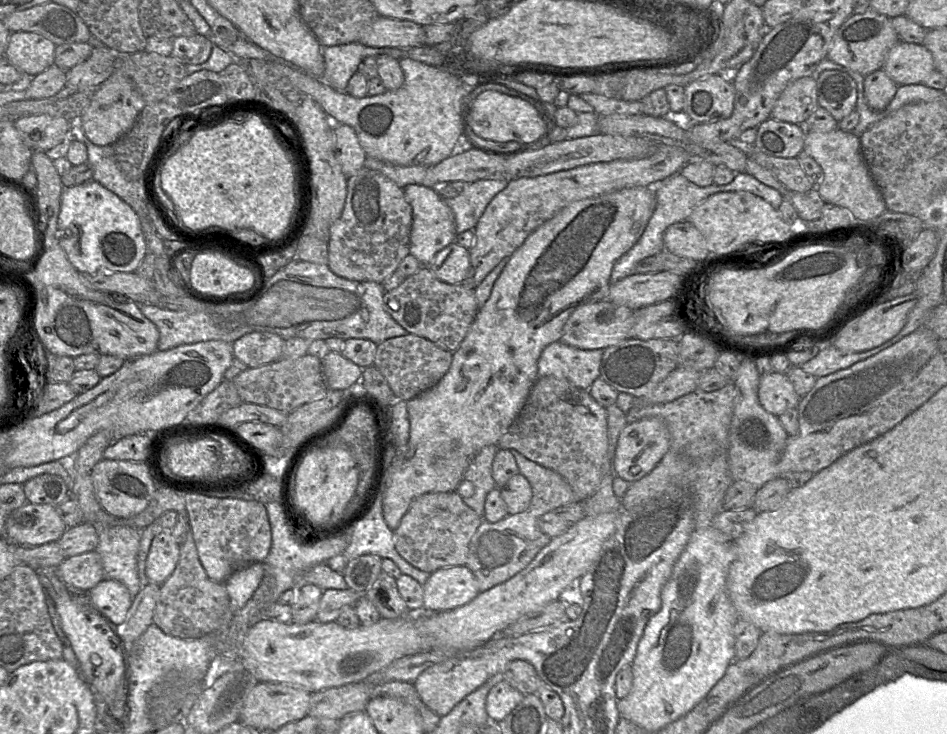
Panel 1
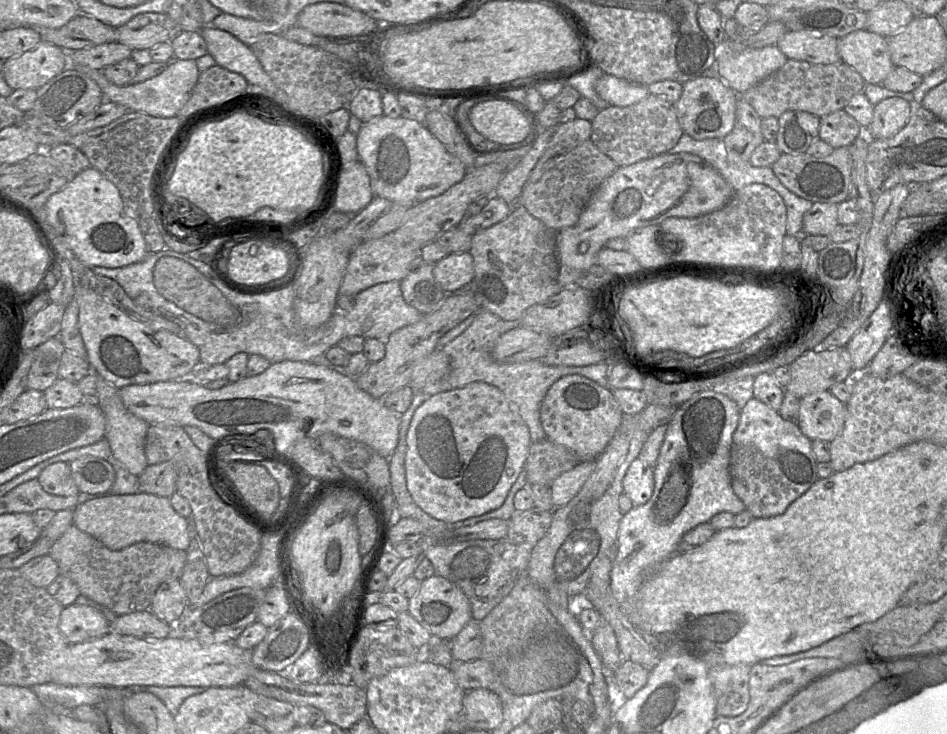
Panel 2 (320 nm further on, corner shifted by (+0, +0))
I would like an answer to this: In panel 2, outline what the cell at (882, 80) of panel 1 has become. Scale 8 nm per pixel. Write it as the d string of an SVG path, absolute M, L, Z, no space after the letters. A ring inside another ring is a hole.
M886 98L873 106L873 119L864 133L871 139L892 137L908 123L911 110L904 98Z

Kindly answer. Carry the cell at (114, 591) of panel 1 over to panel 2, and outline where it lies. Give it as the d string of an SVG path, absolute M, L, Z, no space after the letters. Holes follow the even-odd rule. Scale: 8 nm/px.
M73 603L63 608L59 630L69 644L84 643L110 633L110 622L96 607Z

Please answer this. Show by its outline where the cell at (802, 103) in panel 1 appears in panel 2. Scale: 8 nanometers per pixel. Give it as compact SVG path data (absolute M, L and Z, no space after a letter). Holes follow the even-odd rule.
M788 59L780 69L738 95L748 102L761 118L778 118L788 110L805 111L821 118L843 109L853 95L863 92L865 86L866 82L861 75L843 62L812 64Z

